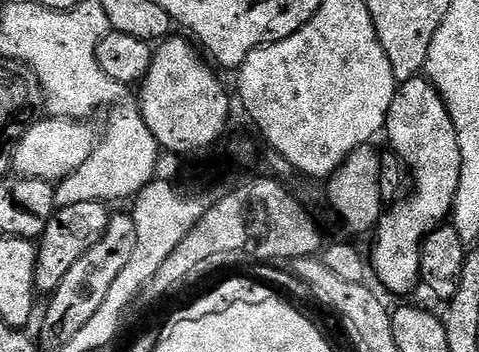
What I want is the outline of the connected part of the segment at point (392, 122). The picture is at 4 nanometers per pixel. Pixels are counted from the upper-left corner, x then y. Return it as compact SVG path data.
M428 78L409 80L398 87L383 132L386 137L389 135L392 151L405 165L412 187L414 184L417 192L410 191L392 205L393 212L386 211L382 215L372 237L371 272L387 291L405 296L413 287L418 287L421 278L419 258L422 242L427 234L442 227L453 211L461 173L459 138L443 98Z

